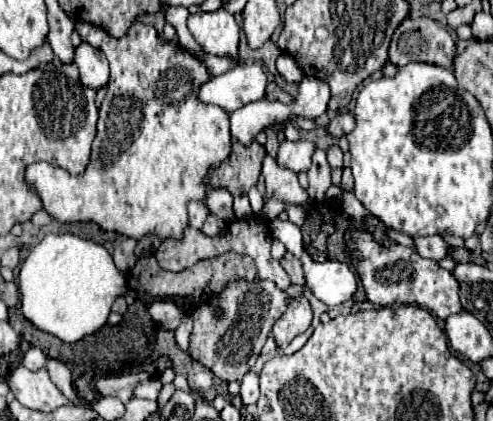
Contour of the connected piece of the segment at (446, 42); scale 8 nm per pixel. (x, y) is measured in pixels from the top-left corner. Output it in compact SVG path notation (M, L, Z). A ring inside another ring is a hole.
M405 17L399 23L399 27L395 29L391 43L389 43L389 61L397 67L421 61L421 63L433 63L433 65L451 69L451 61L453 61L455 53L457 53L457 49L455 49L455 43L453 43L449 31L445 31L437 21L433 21L429 17L421 17L421 19Z

